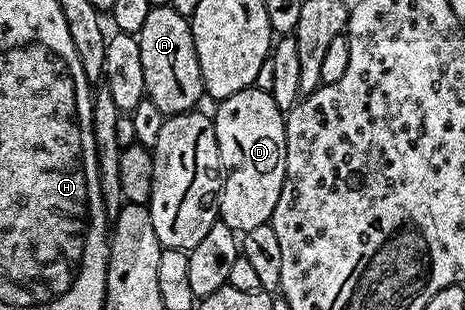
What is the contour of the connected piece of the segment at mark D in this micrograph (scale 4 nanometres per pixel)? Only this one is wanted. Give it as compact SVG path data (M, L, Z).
M255 88L221 98L217 106L216 139L220 164L226 171L220 187L219 221L237 232L269 225L286 172L285 111L274 104L269 91Z

